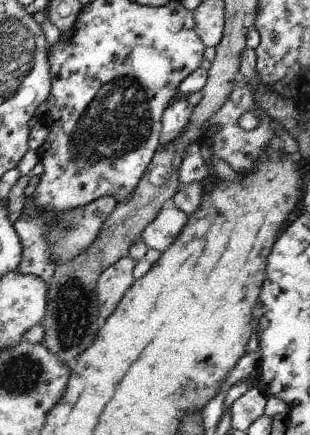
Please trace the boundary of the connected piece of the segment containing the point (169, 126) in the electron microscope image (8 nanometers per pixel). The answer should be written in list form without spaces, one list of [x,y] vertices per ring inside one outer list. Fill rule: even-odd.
[[[186,98],[175,100],[162,114],[162,129],[159,137],[159,148],[173,142],[177,134],[181,134],[187,128],[189,116],[193,112],[193,105],[189,104]]]

